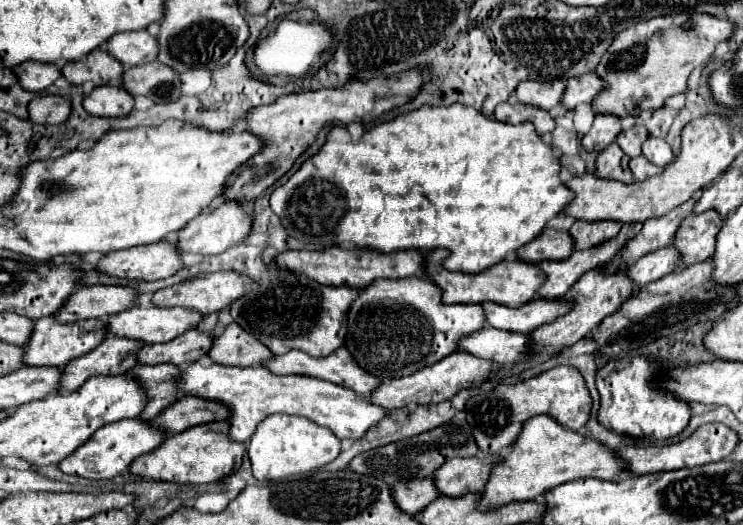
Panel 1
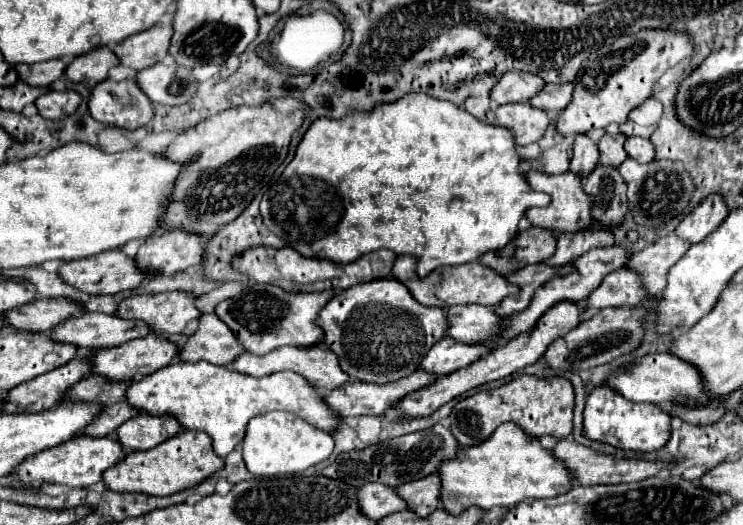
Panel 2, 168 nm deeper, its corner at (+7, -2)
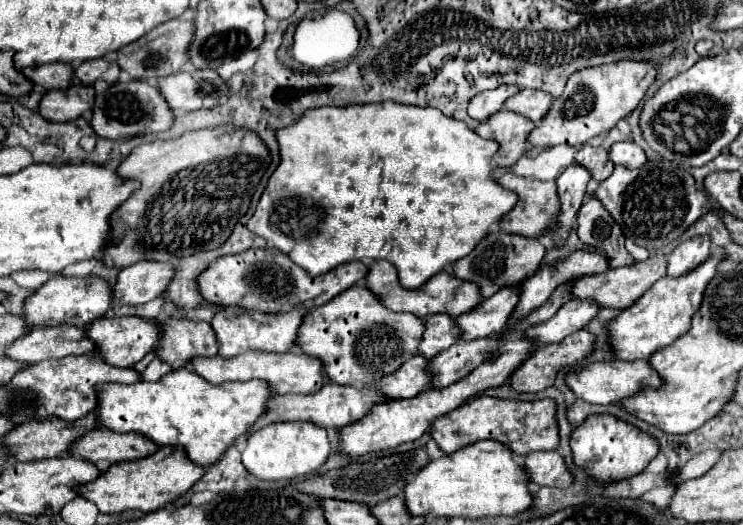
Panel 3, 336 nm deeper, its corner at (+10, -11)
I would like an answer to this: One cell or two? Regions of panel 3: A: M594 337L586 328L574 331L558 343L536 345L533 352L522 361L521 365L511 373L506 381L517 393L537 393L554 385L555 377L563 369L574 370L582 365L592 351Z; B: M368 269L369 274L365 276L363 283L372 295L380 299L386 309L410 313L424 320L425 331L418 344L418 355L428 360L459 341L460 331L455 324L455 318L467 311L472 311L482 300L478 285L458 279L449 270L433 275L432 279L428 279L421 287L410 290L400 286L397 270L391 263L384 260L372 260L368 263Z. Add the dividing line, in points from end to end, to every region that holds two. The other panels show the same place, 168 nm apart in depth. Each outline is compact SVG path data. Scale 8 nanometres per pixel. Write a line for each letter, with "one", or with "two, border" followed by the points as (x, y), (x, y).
A: one
B: two, border (454, 318), (445, 313), (436, 313), (431, 314), (424, 320)

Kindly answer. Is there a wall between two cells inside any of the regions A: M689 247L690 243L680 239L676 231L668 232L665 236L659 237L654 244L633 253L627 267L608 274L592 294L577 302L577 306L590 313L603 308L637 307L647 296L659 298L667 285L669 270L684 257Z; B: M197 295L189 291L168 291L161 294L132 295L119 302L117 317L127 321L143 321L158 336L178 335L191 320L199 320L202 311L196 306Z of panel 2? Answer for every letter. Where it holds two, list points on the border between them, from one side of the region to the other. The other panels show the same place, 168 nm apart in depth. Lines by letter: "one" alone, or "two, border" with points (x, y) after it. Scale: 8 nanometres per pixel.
A: two, border (627, 267), (631, 267), (638, 274), (647, 295)
B: one

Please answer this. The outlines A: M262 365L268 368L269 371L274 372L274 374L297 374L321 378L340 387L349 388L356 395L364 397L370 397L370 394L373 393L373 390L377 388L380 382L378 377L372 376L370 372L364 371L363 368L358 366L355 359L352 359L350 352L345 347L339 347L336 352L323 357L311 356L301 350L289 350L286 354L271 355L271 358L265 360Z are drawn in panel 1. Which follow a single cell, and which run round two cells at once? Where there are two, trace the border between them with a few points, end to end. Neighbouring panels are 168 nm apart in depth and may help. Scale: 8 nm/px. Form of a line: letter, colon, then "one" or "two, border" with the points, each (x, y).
A: one

